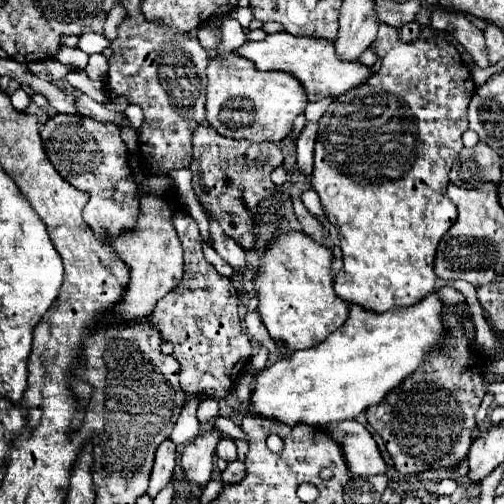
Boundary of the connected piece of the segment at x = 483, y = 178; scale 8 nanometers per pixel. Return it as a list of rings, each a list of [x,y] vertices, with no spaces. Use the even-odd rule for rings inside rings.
[[[484,143],[462,149],[452,165],[450,181],[464,189],[478,189],[482,183],[498,183],[502,177],[502,157]]]

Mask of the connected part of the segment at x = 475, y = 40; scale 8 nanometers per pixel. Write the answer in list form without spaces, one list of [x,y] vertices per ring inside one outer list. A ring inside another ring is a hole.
[[[434,9],[432,19],[430,19],[430,27],[438,29],[438,31],[448,31],[454,39],[458,39],[470,51],[474,63],[480,69],[490,67],[487,49],[484,49],[484,45],[482,45],[485,44],[484,35],[464,15],[456,13],[456,11],[438,11],[438,9]]]

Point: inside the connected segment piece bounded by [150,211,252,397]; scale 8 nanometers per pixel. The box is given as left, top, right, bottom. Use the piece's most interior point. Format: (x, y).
(200, 316)

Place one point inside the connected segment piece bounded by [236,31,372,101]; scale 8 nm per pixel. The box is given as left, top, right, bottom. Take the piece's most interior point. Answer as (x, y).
(313, 61)

